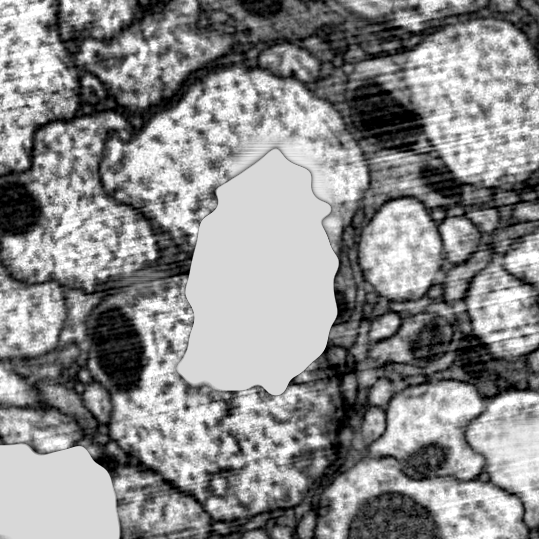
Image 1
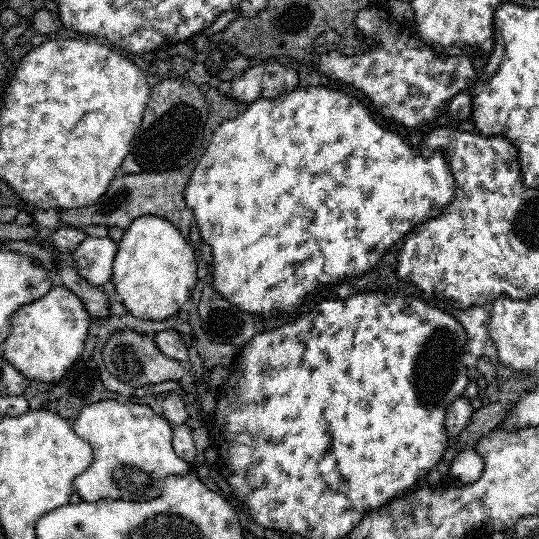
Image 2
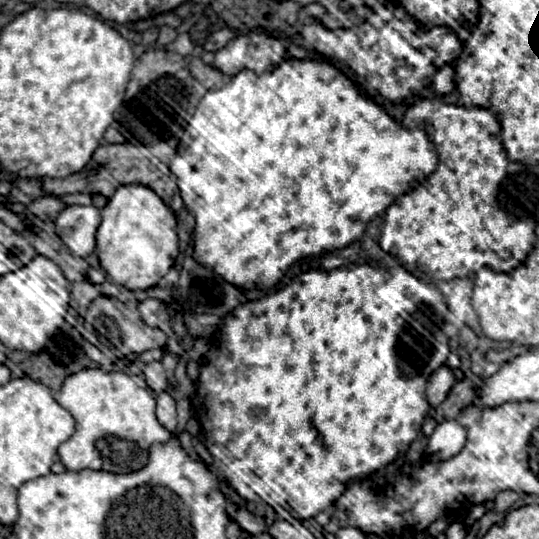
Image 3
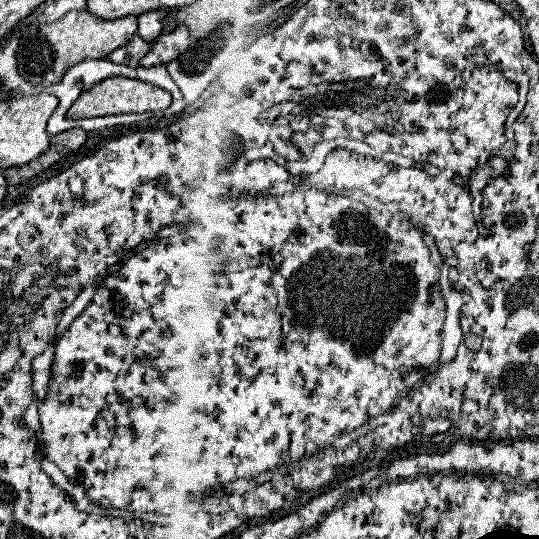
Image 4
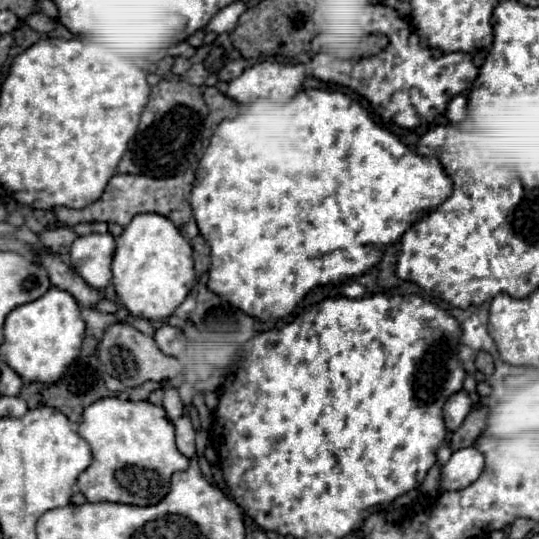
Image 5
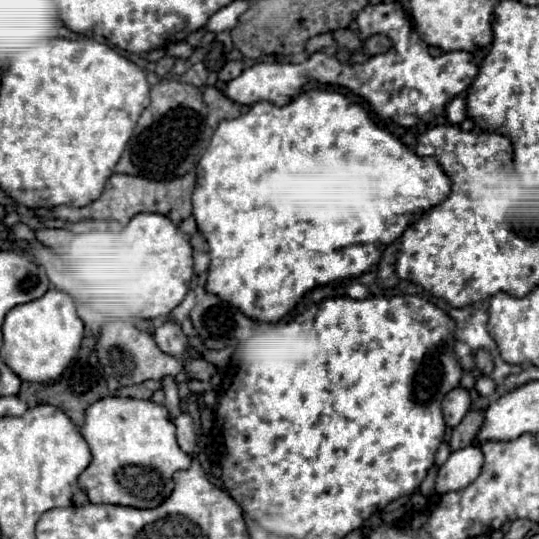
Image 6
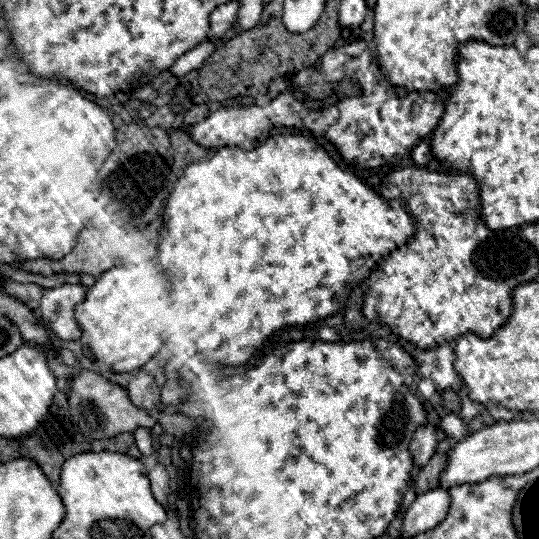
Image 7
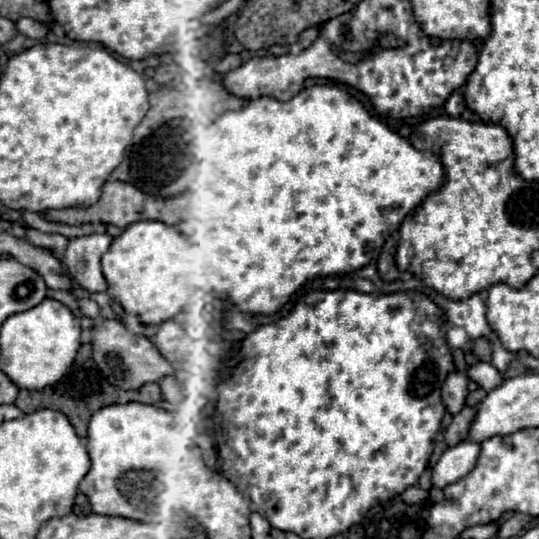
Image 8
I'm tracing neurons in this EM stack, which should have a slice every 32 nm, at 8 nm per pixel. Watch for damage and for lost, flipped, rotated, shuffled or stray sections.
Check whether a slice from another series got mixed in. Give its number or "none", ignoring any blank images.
4

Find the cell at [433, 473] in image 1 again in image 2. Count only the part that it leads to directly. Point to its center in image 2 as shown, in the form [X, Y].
[132, 444]

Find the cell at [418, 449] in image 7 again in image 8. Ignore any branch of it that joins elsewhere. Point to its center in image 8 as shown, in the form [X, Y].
[454, 389]

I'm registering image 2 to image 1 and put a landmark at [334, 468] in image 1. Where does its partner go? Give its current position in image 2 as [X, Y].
[223, 488]

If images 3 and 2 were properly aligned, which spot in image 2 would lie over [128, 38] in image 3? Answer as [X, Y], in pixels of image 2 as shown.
[143, 68]

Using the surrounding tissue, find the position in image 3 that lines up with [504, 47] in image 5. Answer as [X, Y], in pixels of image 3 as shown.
[489, 20]

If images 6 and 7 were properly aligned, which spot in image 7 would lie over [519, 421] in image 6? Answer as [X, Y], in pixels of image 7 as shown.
[487, 462]

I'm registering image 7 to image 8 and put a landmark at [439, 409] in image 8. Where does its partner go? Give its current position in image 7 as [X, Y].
[407, 458]

